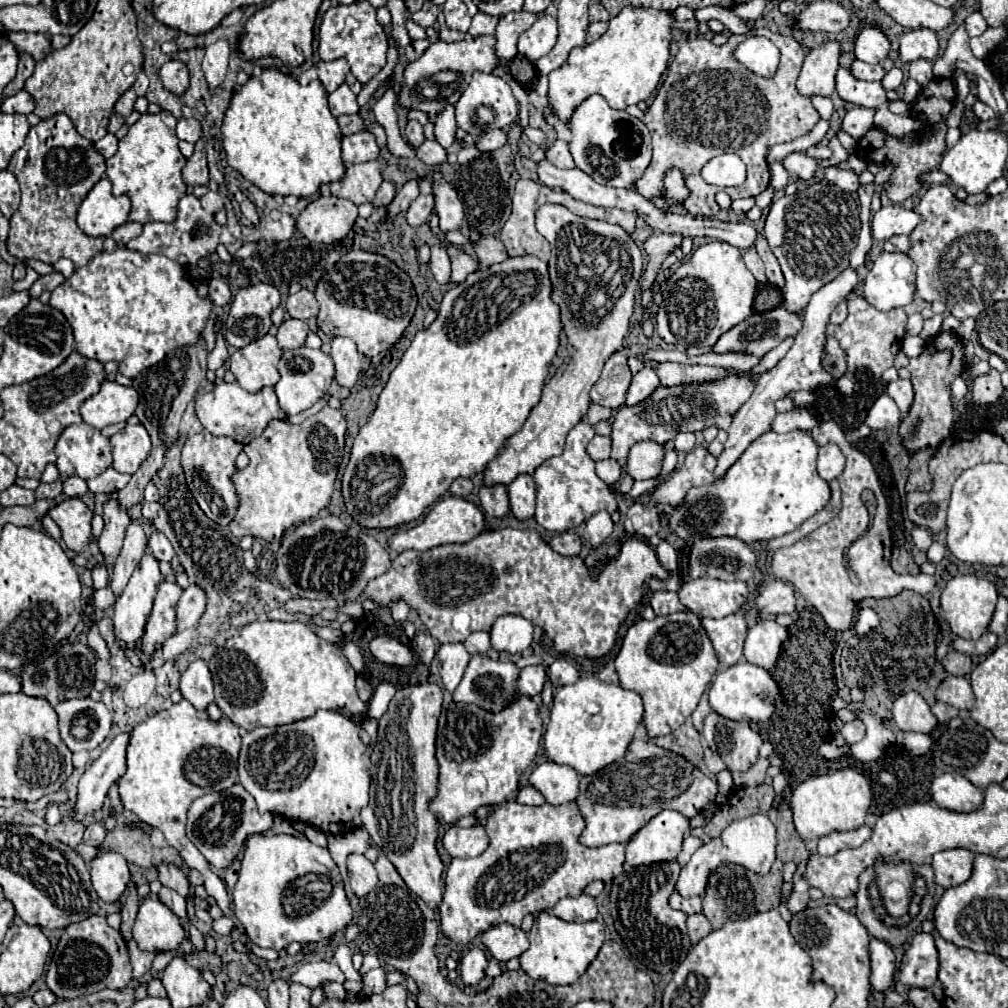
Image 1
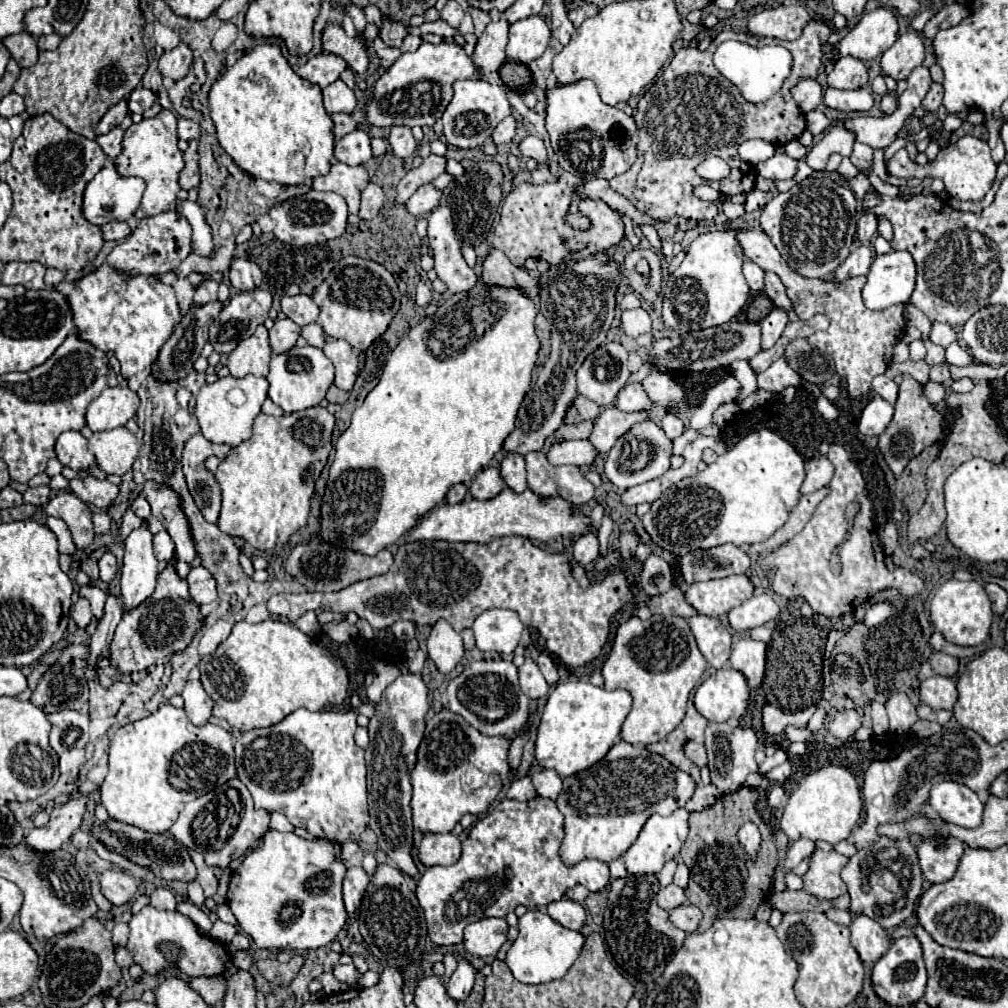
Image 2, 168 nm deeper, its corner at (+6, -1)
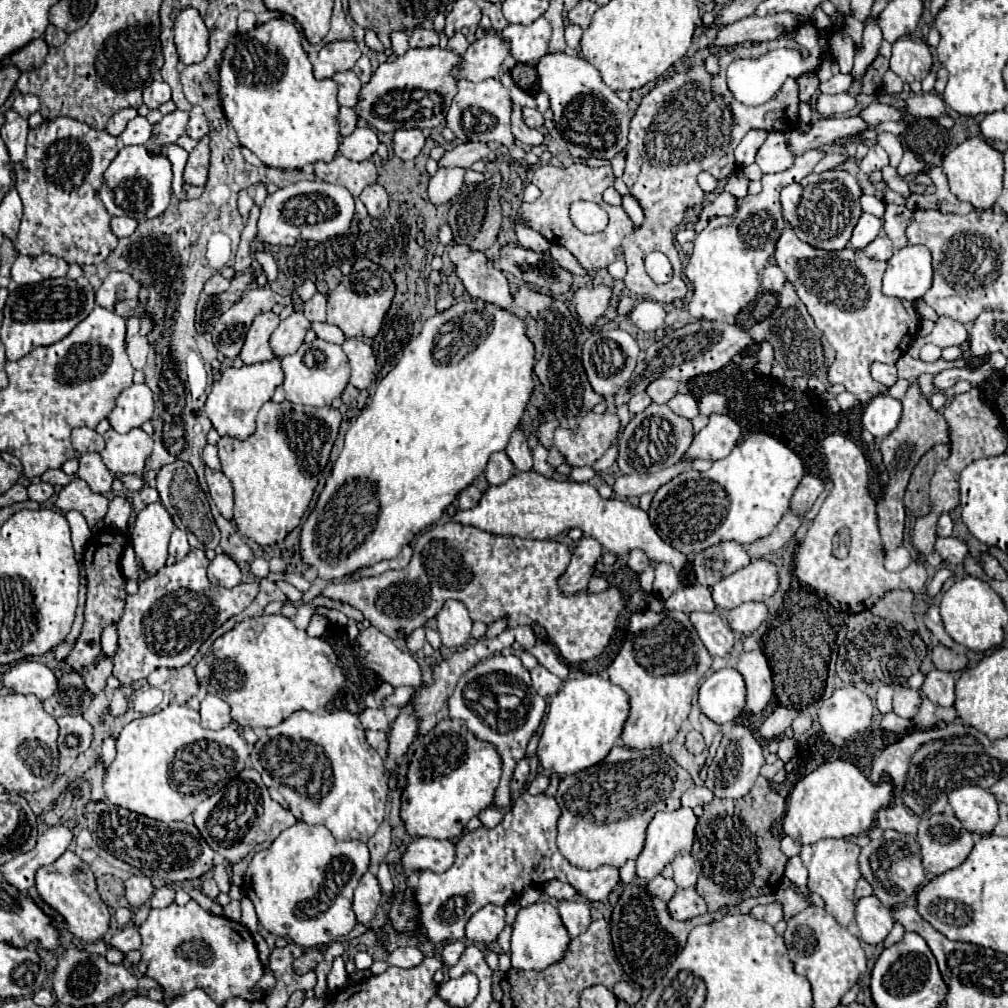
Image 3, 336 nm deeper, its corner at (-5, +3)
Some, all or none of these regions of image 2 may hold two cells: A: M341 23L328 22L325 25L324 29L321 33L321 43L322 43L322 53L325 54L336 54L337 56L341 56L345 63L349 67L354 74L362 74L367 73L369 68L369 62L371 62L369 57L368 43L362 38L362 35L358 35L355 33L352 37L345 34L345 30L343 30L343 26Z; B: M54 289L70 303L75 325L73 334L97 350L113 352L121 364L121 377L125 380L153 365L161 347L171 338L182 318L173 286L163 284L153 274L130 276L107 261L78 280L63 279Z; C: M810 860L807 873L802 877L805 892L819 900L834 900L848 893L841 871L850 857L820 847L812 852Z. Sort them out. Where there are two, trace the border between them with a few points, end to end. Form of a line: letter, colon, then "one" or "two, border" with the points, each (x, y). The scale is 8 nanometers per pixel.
A: one
B: one
C: one

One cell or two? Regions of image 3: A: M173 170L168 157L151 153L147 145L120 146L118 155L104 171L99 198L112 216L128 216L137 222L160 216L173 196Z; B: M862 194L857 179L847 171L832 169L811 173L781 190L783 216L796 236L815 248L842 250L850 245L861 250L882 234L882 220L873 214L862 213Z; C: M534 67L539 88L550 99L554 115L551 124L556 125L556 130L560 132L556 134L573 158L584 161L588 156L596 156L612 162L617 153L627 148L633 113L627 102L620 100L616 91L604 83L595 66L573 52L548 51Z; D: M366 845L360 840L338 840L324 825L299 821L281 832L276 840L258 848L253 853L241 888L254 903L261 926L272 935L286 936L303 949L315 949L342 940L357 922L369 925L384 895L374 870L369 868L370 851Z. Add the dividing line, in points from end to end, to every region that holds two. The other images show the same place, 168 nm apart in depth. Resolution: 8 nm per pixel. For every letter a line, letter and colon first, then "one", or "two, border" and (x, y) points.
A: one
B: two, border (863, 213), (853, 226), (849, 236), (849, 244)
C: one
D: two, border (370, 869), (359, 879), (352, 894), (352, 908), (357, 921)

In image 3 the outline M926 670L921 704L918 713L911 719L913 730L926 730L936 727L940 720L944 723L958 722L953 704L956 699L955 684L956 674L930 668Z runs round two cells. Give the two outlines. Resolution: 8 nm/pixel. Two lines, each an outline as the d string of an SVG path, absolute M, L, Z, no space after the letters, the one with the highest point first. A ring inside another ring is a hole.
M930 668L926 670L924 684L920 692L936 706L953 707L956 699L955 684L956 674Z
M922 696L918 713L916 716L914 716L914 718L911 719L913 730L926 730L932 727L936 727L936 724L938 724L940 720L944 721L944 723L958 722L956 710L953 707L936 706L936 704L933 704L930 699Z

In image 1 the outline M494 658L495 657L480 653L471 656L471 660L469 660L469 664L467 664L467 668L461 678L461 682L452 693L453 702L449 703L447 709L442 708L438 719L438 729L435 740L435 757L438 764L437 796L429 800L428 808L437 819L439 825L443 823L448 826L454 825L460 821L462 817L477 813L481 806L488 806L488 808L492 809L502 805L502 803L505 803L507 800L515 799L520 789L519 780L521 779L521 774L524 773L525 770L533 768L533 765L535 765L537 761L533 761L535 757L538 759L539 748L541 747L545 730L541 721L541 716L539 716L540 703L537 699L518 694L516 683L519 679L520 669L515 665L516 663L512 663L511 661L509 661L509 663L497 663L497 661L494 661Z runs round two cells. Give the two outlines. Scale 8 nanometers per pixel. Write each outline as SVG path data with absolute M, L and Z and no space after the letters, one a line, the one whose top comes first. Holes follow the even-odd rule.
M480 653L471 656L461 682L452 693L453 702L477 705L477 708L493 714L503 711L503 709L514 703L518 695L516 683L519 679L520 669L515 665L516 663L511 661L509 663L497 663L494 658Z
M518 694L513 704L497 714L485 712L477 705L449 703L447 709L442 708L438 719L435 740L435 757L438 764L437 796L429 800L428 808L438 824L448 826L456 824L462 817L478 812L479 807L492 809L505 801L515 799L520 789L519 780L525 770L533 768L538 759L542 744L544 727L540 715L540 703L537 699Z

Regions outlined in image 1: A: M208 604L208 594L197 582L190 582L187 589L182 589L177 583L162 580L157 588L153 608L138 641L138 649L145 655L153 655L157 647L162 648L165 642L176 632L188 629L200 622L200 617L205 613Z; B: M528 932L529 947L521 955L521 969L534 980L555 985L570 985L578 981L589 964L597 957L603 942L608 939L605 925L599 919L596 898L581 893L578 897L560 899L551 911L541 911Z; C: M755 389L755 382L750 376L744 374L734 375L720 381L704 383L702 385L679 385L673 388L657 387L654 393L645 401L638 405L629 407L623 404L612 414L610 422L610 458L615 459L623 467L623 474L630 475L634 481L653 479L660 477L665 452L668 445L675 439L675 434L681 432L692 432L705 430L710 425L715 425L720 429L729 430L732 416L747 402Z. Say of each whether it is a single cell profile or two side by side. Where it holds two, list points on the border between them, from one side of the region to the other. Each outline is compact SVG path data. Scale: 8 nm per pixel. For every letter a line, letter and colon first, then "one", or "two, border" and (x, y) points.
A: two, border (184, 590), (180, 594), (175, 607), (177, 631)
B: two, border (550, 912), (567, 921), (583, 922), (598, 919)
C: two, border (667, 445), (650, 438), (637, 440), (628, 449), (623, 466)

